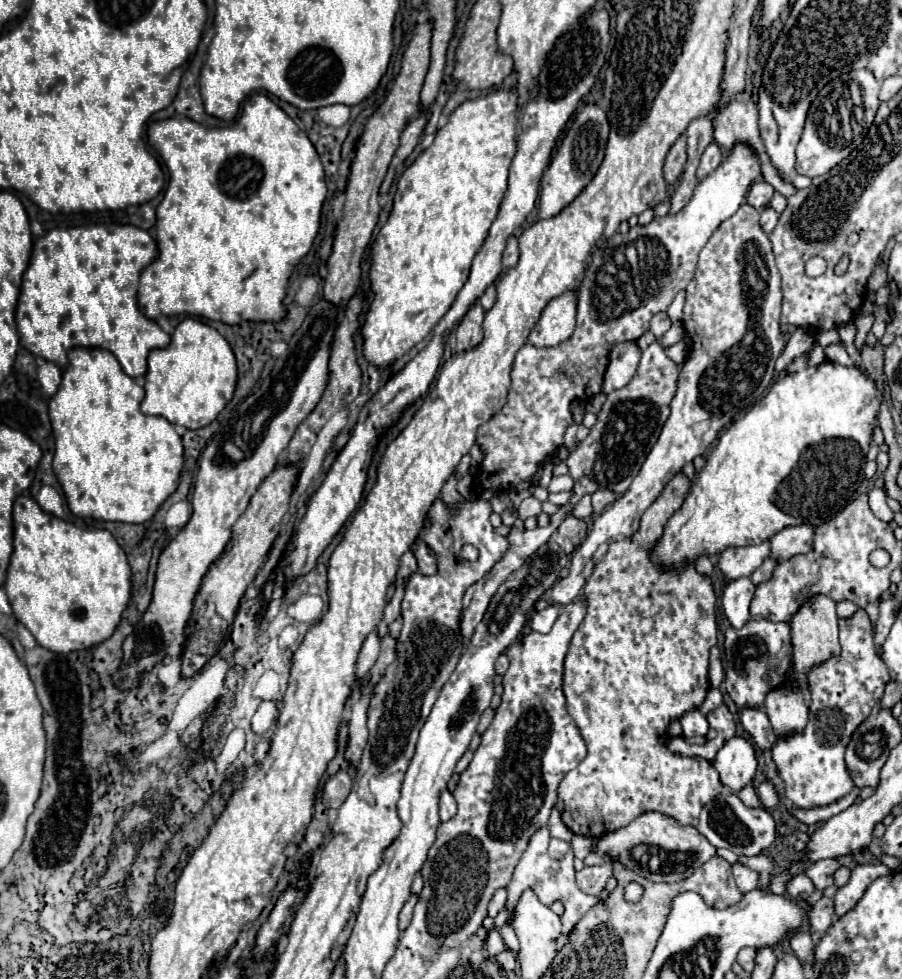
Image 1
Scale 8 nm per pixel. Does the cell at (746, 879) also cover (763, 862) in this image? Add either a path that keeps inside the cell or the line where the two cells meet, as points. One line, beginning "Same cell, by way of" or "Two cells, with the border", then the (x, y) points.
Two cells, with the border (739, 862), (760, 874), (761, 887)

